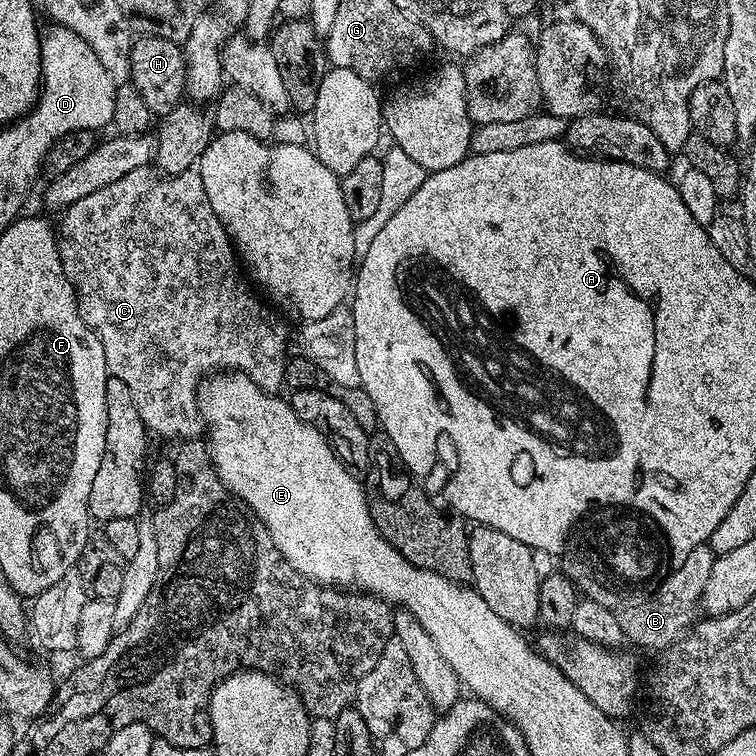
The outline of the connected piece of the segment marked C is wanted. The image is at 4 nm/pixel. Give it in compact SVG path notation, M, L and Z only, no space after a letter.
M151 167L130 170L130 174L118 178L118 182L110 182L110 186L102 186L102 190L94 190L94 194L89 194L87 198L78 198L78 202L64 209L59 220L60 257L66 278L72 284L72 291L76 293L78 310L88 329L95 334L98 342L102 342L102 354L106 354L109 376L122 378L122 382L126 382L130 394L134 394L138 414L142 414L142 422L151 433L156 435L157 432L168 440L183 442L199 437L205 431L206 425L200 418L196 391L200 389L202 381L209 374L215 374L221 370L241 372L269 394L279 393L285 387L284 361L288 359L290 335L284 329L283 322L271 312L273 309L267 303L264 305L244 285L244 280L240 277L242 268L238 263L234 245L228 239L228 231L222 226L218 214L214 214L214 206L210 206L210 198L206 198L206 186L202 186L199 171L193 170L177 176L166 176Z

